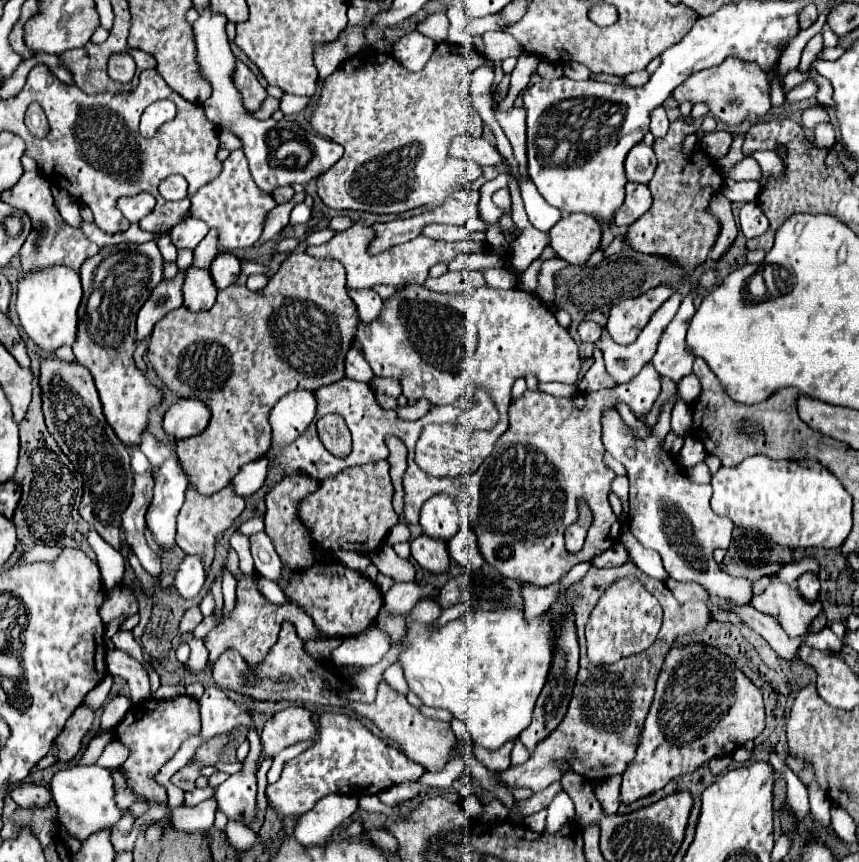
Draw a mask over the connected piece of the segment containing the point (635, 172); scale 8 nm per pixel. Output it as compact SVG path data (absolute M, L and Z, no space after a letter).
M639 142L637 146L631 148L631 152L625 158L627 180L647 184L655 174L655 166L657 166L657 160L655 160L653 148L649 148L645 142Z

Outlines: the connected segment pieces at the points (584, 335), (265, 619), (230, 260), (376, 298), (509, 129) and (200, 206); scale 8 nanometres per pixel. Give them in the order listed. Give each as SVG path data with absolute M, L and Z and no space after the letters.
M581 322L577 332L579 332L581 342L591 342L591 344L595 344L601 336L601 328L595 322Z
M237 574L237 606L233 610L233 614L229 616L229 620L221 622L219 626L215 626L207 636L205 636L205 646L209 650L209 664L213 664L219 654L223 654L227 648L235 648L241 652L241 656L245 658L247 666L257 670L257 666L263 662L263 658L267 656L269 648L273 646L273 640L279 634L279 626L283 620L289 620L297 626L297 632L301 636L307 634L307 638L319 638L317 628L313 628L313 622L307 614L303 614L303 610L299 606L293 604L271 604L269 600L265 600L265 596L259 592L257 586L259 574Z
M219 252L211 262L211 278L217 290L225 290L227 286L235 284L239 276L239 260L231 252Z
M349 290L349 296L357 306L359 320L365 324L375 322L375 318L379 318L379 314L383 312L385 300L375 290Z
M511 108L509 112L499 112L497 122L501 124L503 132L507 134L511 146L513 146L513 156L519 164L519 174L521 180L529 180L527 172L527 126L525 126L525 108Z
M243 150L231 152L231 156L223 162L223 172L219 174L219 178L209 182L189 200L191 200L189 216L203 220L209 228L215 228L219 232L219 246L227 250L255 246L263 234L267 214L277 206L273 196L259 190L257 184L253 182Z

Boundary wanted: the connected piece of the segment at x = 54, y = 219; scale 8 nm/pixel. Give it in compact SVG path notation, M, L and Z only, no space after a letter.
M35 170L35 172L25 172L21 176L21 180L17 182L17 186L13 186L13 190L7 190L5 194L1 194L1 198L11 204L13 208L19 208L23 210L25 214L29 214L31 222L33 222L33 228L19 252L19 258L21 258L21 270L25 274L29 272L35 272L35 270L43 270L43 268L51 268L51 266L57 266L57 264L63 264L63 266L69 266L73 268L77 274L79 274L79 268L81 264L99 254L101 248L93 242L89 242L85 238L85 234L81 234L79 228L73 228L69 226L61 214L57 212L55 204L53 204L53 196L51 196L51 190L49 190L49 182L45 180L45 176Z

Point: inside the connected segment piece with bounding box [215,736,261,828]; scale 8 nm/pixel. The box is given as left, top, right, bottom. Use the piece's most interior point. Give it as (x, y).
(237, 797)

